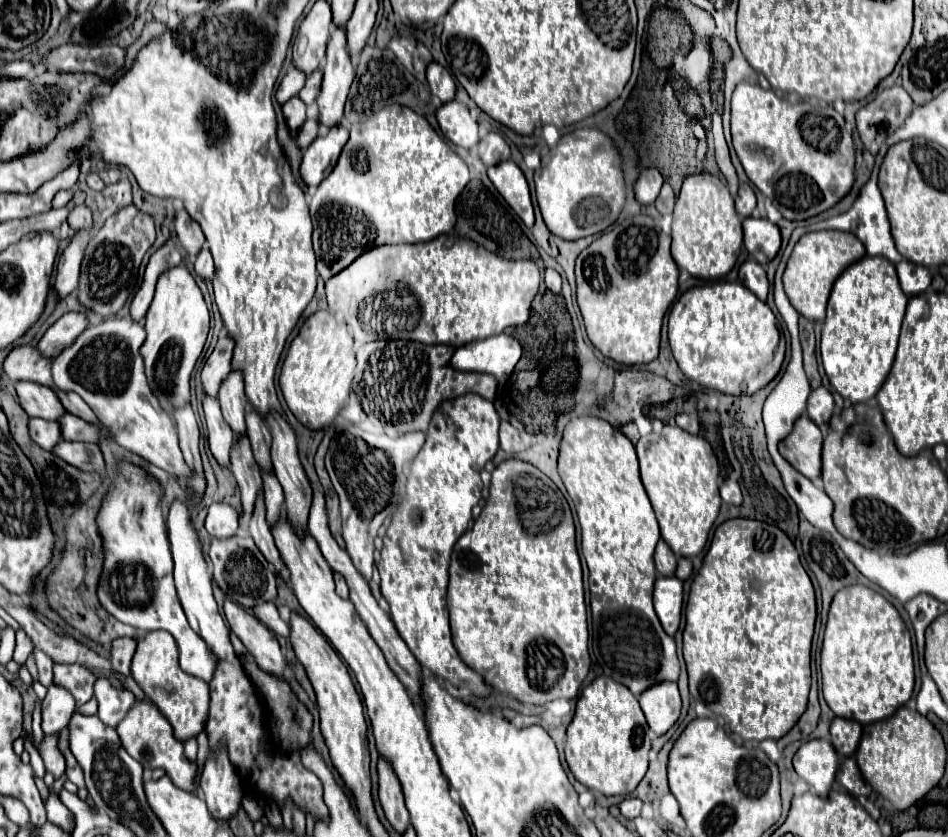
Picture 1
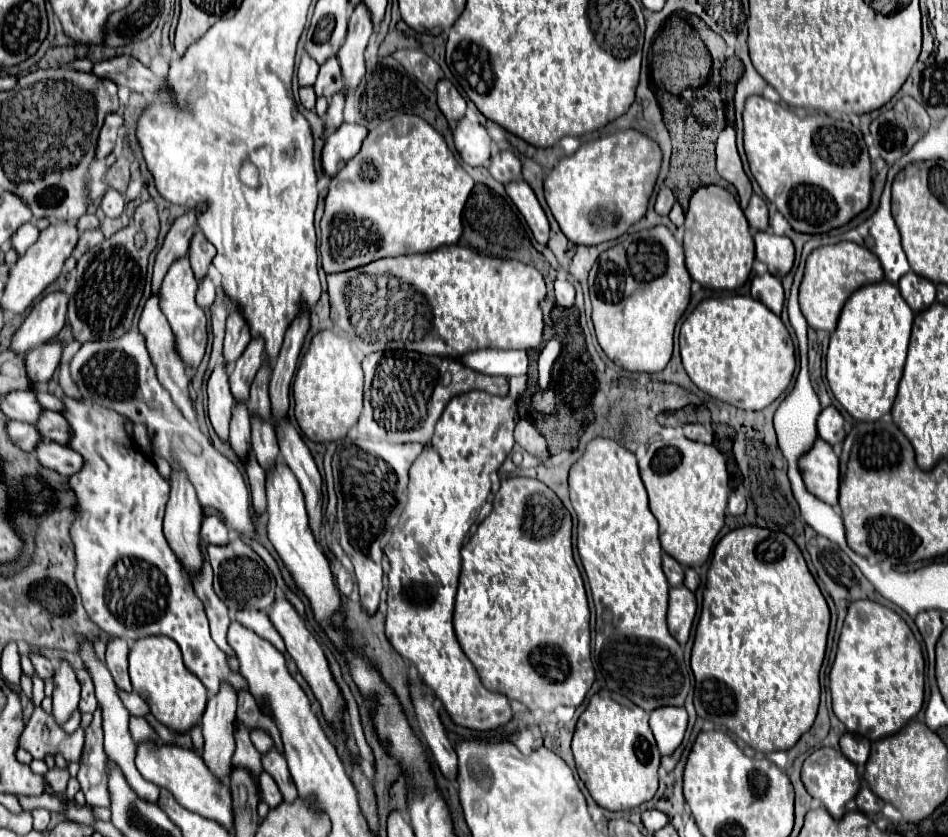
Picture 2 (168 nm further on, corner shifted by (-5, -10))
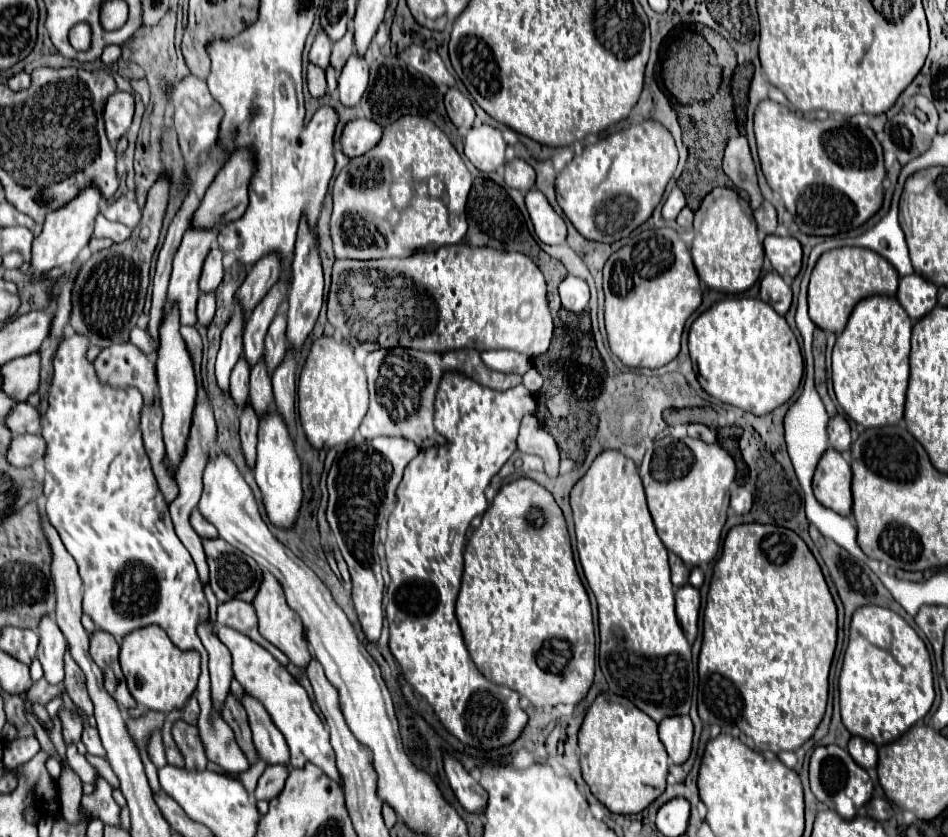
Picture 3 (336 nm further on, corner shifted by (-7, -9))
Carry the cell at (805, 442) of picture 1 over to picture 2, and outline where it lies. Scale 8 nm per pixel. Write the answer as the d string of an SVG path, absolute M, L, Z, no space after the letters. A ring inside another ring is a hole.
M817 439L813 449L799 459L799 469L807 491L835 507L839 501L839 457L831 445Z

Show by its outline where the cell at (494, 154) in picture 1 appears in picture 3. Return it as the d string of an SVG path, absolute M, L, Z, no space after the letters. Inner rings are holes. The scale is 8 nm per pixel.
M513 158L509 162L505 162L505 174L503 174L505 182L519 190L519 192L529 192L535 184L535 170L521 158Z

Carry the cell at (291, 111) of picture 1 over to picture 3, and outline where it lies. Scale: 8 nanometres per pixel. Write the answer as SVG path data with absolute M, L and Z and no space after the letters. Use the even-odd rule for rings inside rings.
M309 64L307 66L307 88L309 88L309 94L313 98L323 98L325 96L325 70L321 70L319 66L313 66Z

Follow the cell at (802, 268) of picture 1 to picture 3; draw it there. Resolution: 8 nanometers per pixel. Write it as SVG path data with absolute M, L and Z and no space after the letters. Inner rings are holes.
M857 246L833 248L819 256L811 272L809 296L807 296L809 316L821 330L829 330L835 334L843 332L847 318L859 300L873 294L893 296L897 292L897 282L899 282L897 272L879 254L873 254L871 250Z

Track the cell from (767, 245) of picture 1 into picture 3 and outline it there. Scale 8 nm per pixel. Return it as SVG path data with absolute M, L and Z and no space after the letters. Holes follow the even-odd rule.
M767 236L763 240L765 256L771 260L771 266L787 280L793 280L801 270L801 244L797 238L781 238L781 236Z

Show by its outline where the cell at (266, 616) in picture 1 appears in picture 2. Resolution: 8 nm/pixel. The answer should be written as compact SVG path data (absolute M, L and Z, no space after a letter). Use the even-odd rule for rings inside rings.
M243 609L243 611L237 611L235 621L241 623L243 627L251 629L251 631L257 633L259 637L263 637L265 641L269 641L269 643L271 643L275 649L279 649L281 653L285 653L283 639L279 637L279 633L275 631L275 627L271 625L267 613L263 613L263 611L255 611L255 609Z

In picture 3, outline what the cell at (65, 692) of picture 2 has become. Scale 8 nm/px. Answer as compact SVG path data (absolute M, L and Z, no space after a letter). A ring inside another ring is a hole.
M45 616L41 620L39 626L39 650L37 650L37 658L43 664L45 670L45 680L49 684L61 684L65 680L65 664L63 664L63 656L67 652L67 640L61 634L57 622L49 616Z

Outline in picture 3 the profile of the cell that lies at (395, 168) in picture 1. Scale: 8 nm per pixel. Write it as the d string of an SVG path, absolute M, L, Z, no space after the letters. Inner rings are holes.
M405 115L383 128L381 142L367 154L349 160L333 184L331 238L337 260L405 258L419 250L457 244L467 232L465 204L473 176L449 138L427 118Z

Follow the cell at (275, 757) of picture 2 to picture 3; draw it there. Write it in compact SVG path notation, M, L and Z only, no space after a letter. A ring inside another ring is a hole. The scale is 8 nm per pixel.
M249 696L243 698L243 706L249 716L249 726L253 732L253 742L259 752L259 758L265 760L269 766L279 764L279 766L289 768L291 766L289 764L289 746L287 746L283 734L277 730L277 726L273 726L265 708L255 698L249 698Z

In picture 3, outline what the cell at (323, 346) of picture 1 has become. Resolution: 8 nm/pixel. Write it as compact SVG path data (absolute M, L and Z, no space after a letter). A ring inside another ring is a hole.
M331 336L315 340L299 376L297 398L299 418L305 436L313 448L333 448L337 444L349 442L359 428L363 416L367 414L369 404L365 372L363 366L357 364L353 348L337 342Z

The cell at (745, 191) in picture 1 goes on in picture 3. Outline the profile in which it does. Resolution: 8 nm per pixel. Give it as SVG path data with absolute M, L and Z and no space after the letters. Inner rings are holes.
M763 200L763 204L753 212L753 216L755 216L757 230L759 230L759 236L761 238L765 238L765 236L769 236L769 234L775 232L777 212L775 212L775 208L767 200Z

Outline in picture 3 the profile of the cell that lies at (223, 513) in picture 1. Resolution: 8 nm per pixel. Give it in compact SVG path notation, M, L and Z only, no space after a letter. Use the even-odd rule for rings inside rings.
M193 510L193 514L191 514L191 526L195 528L195 532L197 532L201 538L217 538L217 536L219 536L217 528L215 528L211 522L207 522L207 520L201 516L199 510Z

